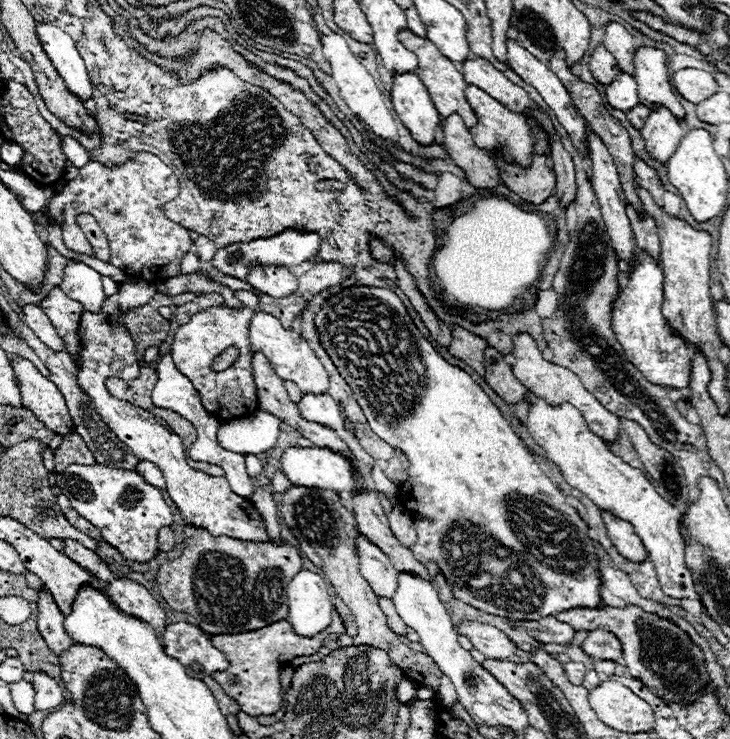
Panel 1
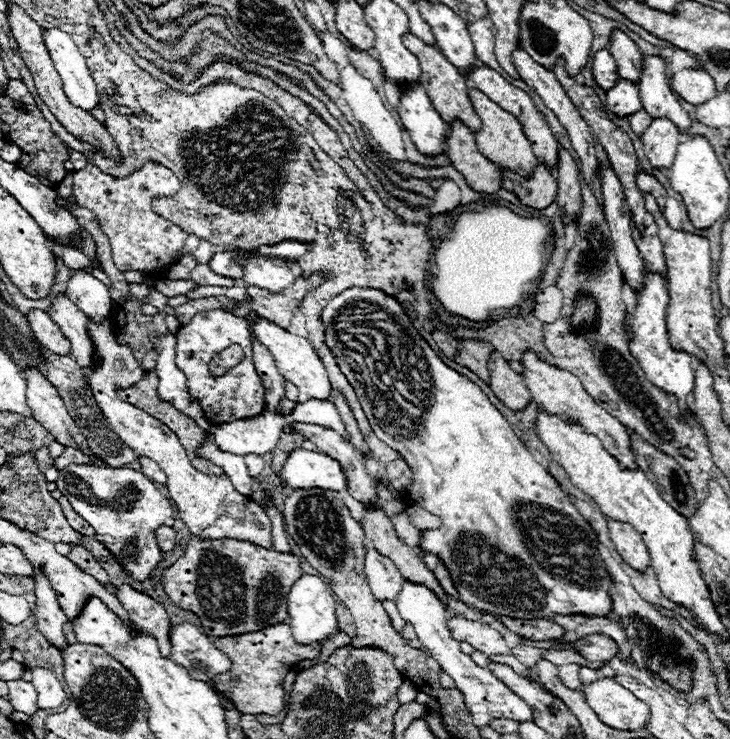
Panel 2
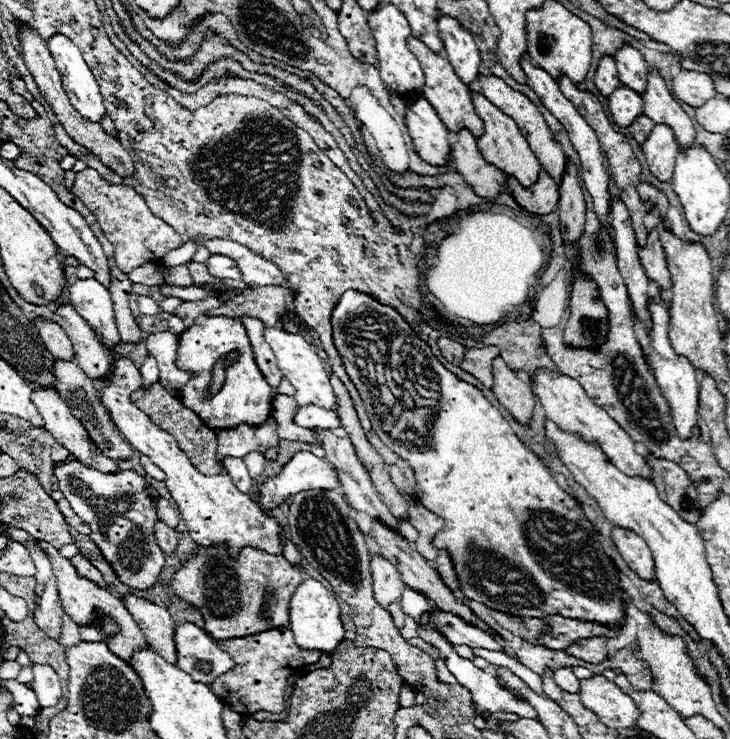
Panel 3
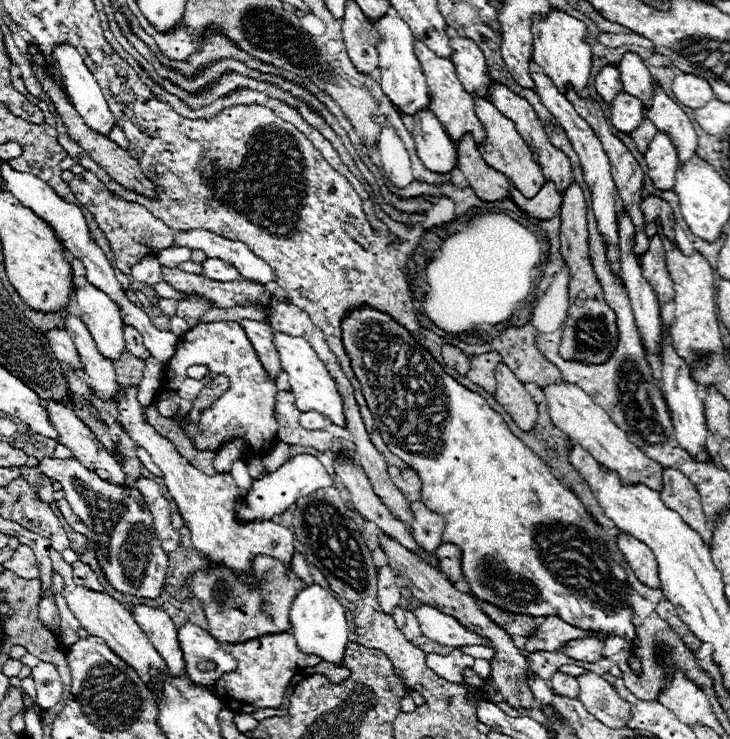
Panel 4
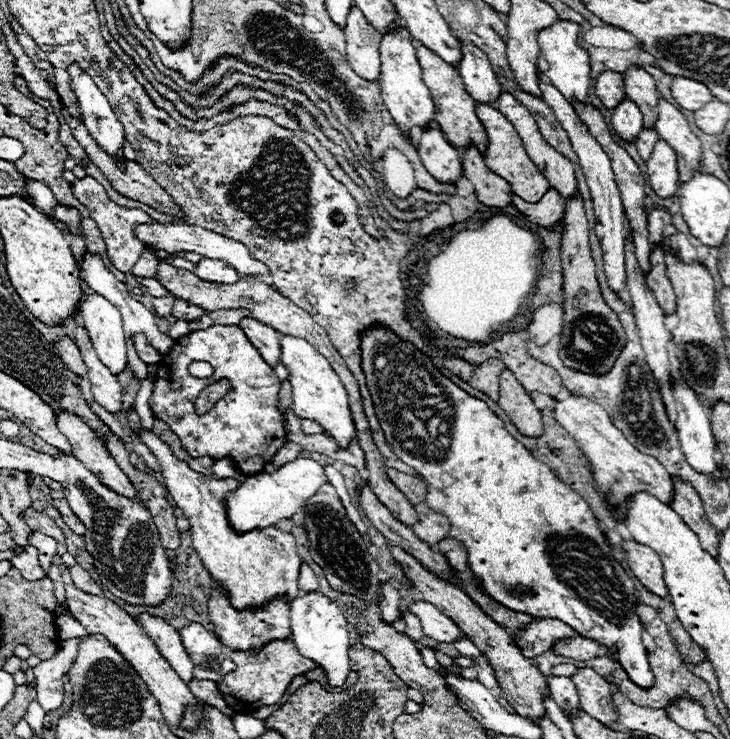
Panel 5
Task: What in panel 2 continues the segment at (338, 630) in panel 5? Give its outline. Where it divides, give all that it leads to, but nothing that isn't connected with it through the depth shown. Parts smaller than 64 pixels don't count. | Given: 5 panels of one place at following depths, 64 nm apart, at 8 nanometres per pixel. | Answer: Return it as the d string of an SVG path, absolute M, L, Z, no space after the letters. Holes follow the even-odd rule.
M302 574L294 586L288 592L288 624L292 628L294 638L300 644L310 644L310 642L320 642L326 640L332 634L338 634L338 622L336 622L336 614L334 614L336 602L332 592L328 590L326 582L318 576L312 574Z

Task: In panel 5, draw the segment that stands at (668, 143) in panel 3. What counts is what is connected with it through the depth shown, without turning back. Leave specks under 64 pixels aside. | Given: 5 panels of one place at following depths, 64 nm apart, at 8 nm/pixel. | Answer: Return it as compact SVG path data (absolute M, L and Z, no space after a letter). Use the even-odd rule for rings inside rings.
M662 138L654 144L652 156L648 158L648 182L658 196L674 196L678 190L678 166L676 152Z

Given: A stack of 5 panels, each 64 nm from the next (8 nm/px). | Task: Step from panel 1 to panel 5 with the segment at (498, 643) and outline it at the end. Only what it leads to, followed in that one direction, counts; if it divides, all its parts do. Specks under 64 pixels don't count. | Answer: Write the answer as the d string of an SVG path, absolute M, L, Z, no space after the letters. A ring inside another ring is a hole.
M414 602L410 606L410 612L420 620L422 630L428 638L436 642L456 642L458 638L468 638L454 620L444 616L436 606L430 602Z

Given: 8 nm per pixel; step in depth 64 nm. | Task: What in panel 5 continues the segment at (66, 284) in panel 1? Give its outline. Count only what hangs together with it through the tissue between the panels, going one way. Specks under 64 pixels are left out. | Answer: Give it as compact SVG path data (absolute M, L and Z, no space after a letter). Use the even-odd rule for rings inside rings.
M84 292L78 310L80 324L90 332L100 360L114 372L126 368L126 334L118 308L100 294Z

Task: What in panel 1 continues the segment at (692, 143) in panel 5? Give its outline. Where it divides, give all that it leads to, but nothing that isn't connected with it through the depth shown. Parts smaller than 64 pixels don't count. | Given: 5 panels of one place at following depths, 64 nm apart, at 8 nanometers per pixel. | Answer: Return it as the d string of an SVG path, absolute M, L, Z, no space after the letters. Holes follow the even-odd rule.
M638 46L634 52L634 78L638 82L640 102L654 110L654 104L666 104L680 120L684 120L684 108L672 92L668 76L668 56L660 48Z

